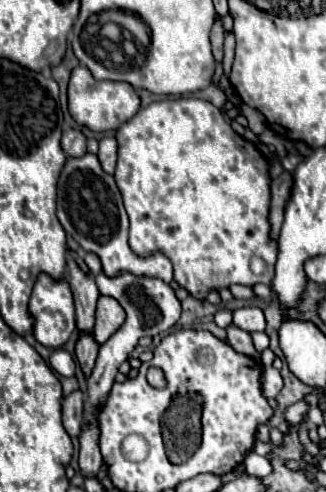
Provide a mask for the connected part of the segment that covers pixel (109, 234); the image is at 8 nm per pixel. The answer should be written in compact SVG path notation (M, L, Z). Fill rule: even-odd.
M86 153L84 157L66 161L58 181L58 221L84 251L98 255L104 275L116 277L118 273L132 273L136 277L156 277L168 283L178 293L178 299L188 297L188 293L174 283L172 263L164 255L150 255L142 259L130 251L128 215L122 205L122 195L114 183L114 177L102 171L96 155Z

